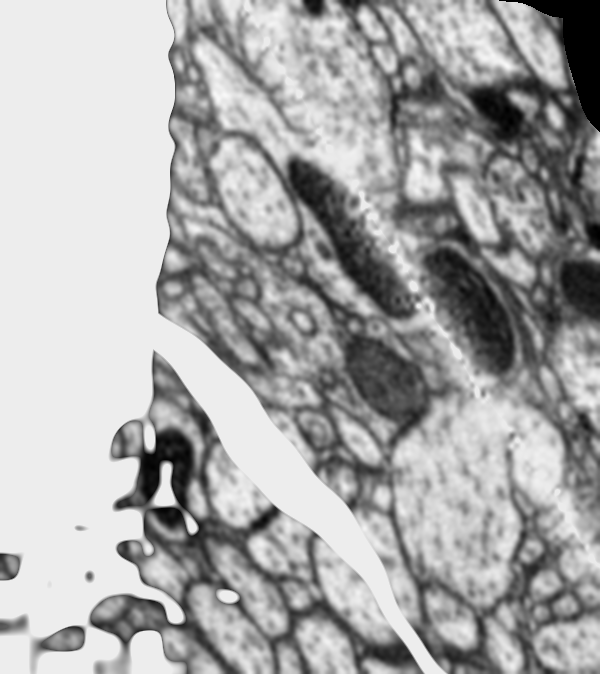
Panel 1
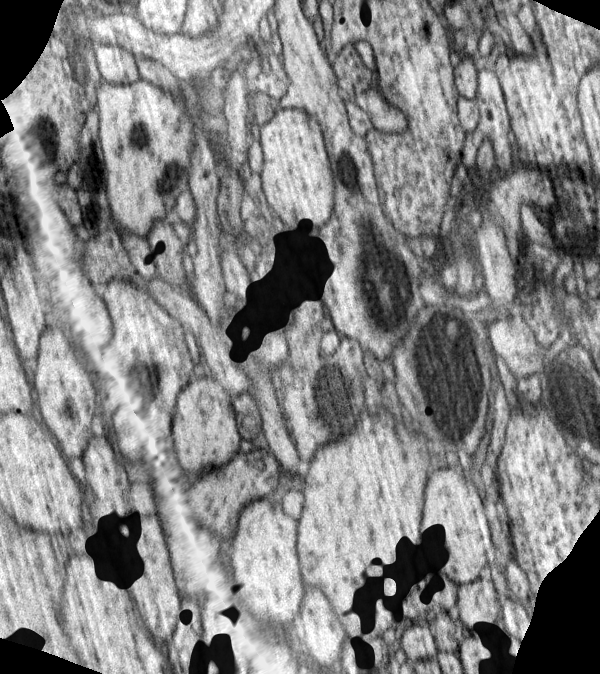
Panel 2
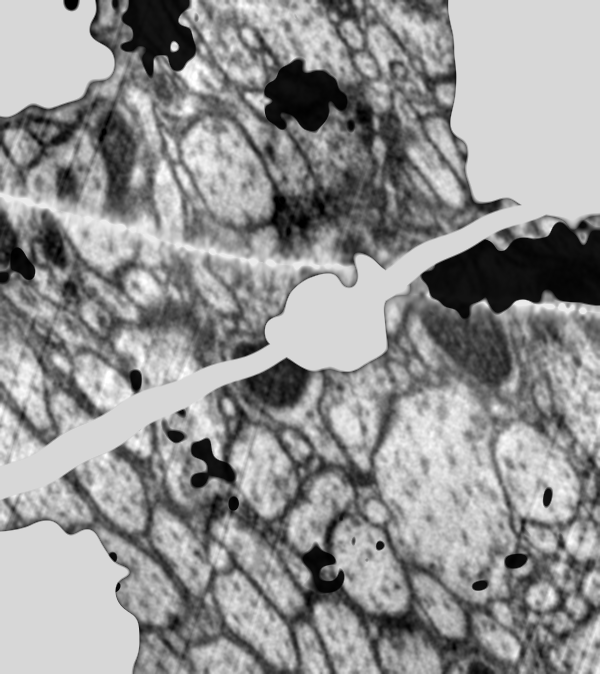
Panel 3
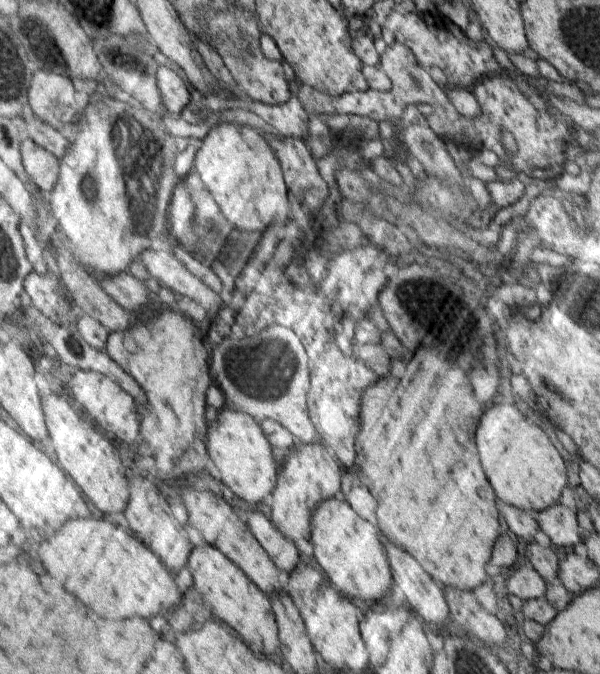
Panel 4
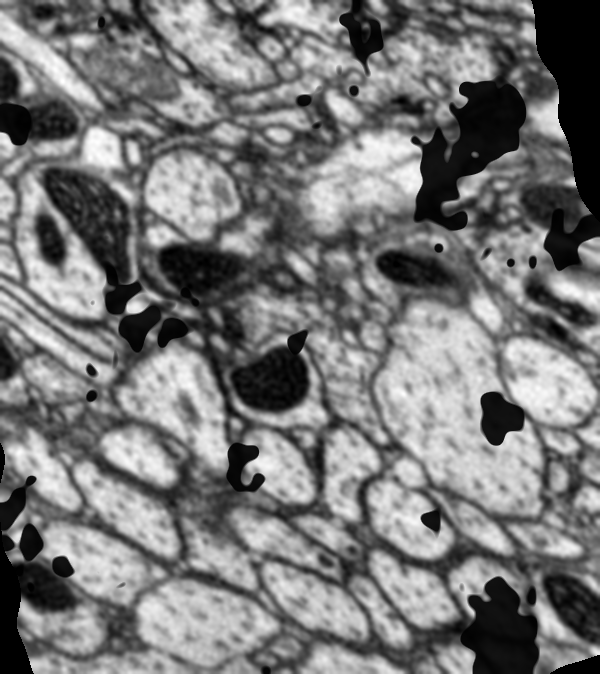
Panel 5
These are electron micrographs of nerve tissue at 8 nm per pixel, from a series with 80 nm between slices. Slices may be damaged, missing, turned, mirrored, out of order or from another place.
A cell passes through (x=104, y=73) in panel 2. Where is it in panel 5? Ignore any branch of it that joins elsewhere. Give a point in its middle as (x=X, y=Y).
(x=3, y=257)

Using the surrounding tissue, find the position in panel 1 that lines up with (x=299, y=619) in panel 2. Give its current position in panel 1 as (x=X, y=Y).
(x=420, y=609)

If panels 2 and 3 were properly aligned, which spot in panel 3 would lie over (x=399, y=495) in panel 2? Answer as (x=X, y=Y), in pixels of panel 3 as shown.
(x=471, y=467)

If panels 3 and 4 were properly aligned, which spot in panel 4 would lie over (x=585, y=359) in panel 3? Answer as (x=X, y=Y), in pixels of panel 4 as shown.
(x=570, y=348)

